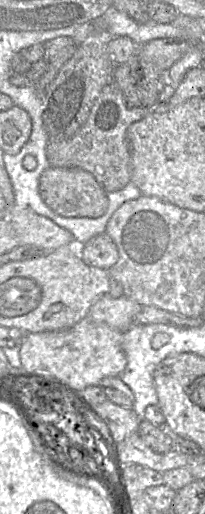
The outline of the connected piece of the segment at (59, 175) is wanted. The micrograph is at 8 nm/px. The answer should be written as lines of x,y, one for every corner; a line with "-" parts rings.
49,167
39,178
39,193
43,202
56,214
72,218
99,218
108,209
108,197
94,176
81,168

